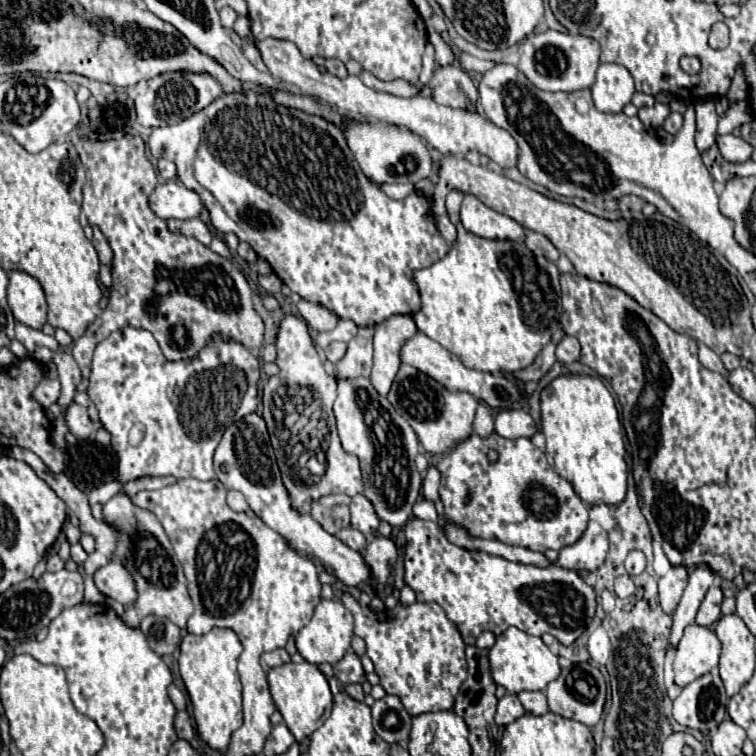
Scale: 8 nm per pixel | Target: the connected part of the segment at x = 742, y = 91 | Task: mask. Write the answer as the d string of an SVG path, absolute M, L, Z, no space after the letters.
M742 65L736 69L736 75L732 77L732 91L728 93L728 99L730 101L740 101L746 97L746 91L748 91L748 85L746 85L746 75L744 75L744 69Z

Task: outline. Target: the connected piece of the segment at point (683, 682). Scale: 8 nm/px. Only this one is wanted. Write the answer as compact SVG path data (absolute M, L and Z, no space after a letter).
M698 623L688 625L684 629L682 641L678 643L676 657L674 657L674 683L686 687L694 679L710 673L718 667L720 645L718 637L712 629L702 627Z

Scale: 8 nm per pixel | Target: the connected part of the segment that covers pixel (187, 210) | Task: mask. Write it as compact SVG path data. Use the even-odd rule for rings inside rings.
M180 181L158 183L148 197L150 209L160 219L192 219L204 209L200 197L186 189Z

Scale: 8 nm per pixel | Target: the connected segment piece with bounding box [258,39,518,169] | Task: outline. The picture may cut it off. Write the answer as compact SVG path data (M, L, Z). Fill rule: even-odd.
M264 39L258 43L258 49L262 53L262 59L268 67L268 71L284 81L286 85L294 87L296 91L302 91L304 95L312 95L332 107L338 107L340 111L348 111L350 115L362 115L366 119L378 119L386 121L398 127L408 127L412 133L422 137L426 145L434 147L442 155L460 155L464 157L466 153L478 153L486 155L492 161L496 161L502 169L516 167L518 163L518 143L506 129L498 129L490 119L482 117L476 111L468 109L454 109L446 105L438 105L436 101L428 97L412 97L412 99L402 99L394 97L388 93L380 93L374 89L368 89L358 77L348 75L346 79L338 79L330 73L320 73L316 63L310 59L304 59L298 51L298 47L292 41L280 41L280 39Z

